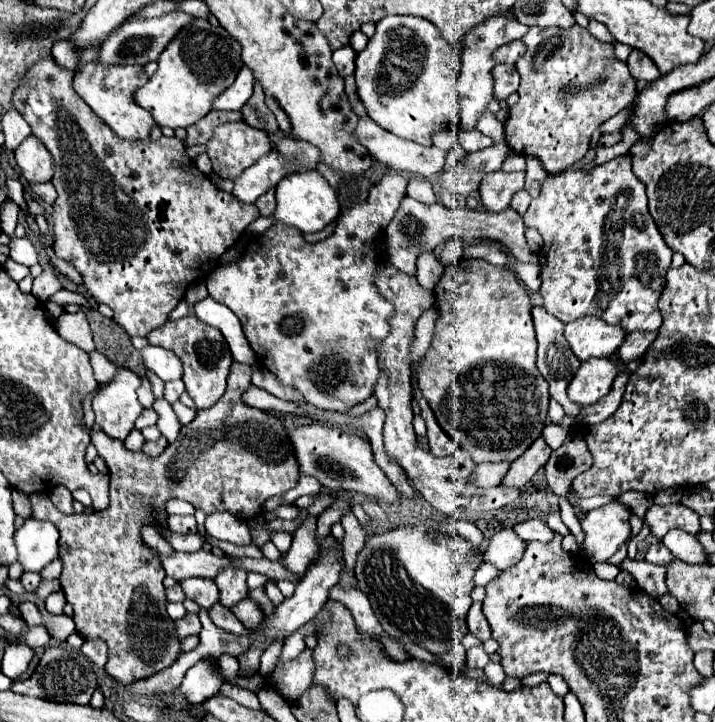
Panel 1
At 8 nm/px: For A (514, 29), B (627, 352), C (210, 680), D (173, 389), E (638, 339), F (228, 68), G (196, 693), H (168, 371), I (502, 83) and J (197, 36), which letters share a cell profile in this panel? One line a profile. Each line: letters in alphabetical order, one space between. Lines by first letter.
A
B E
C G
D
F J
H
I

